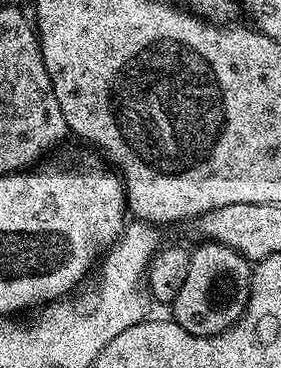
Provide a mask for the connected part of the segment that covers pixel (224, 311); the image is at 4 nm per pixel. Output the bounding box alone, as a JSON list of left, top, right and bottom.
[170,241,253,337]

